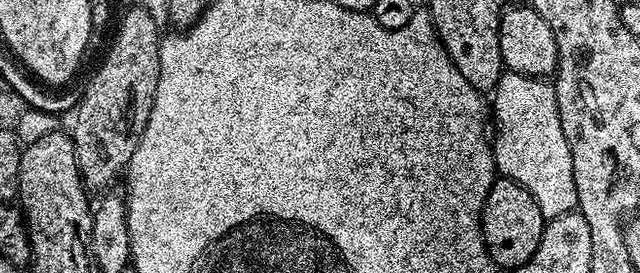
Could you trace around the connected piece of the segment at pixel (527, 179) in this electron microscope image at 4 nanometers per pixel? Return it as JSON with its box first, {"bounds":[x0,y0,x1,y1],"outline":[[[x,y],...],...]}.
{"bounds":[494,71,577,220],"outline":[[[513,71],[501,74],[496,81],[496,135],[494,131],[494,154],[496,170],[501,176],[513,179],[518,185],[525,187],[538,201],[538,209],[542,209],[545,220],[551,220],[562,214],[570,214],[577,210],[576,205],[576,165],[574,147],[564,136],[564,123],[560,120],[560,107],[556,104],[556,91],[551,82],[535,79],[529,75],[519,75]]]}

